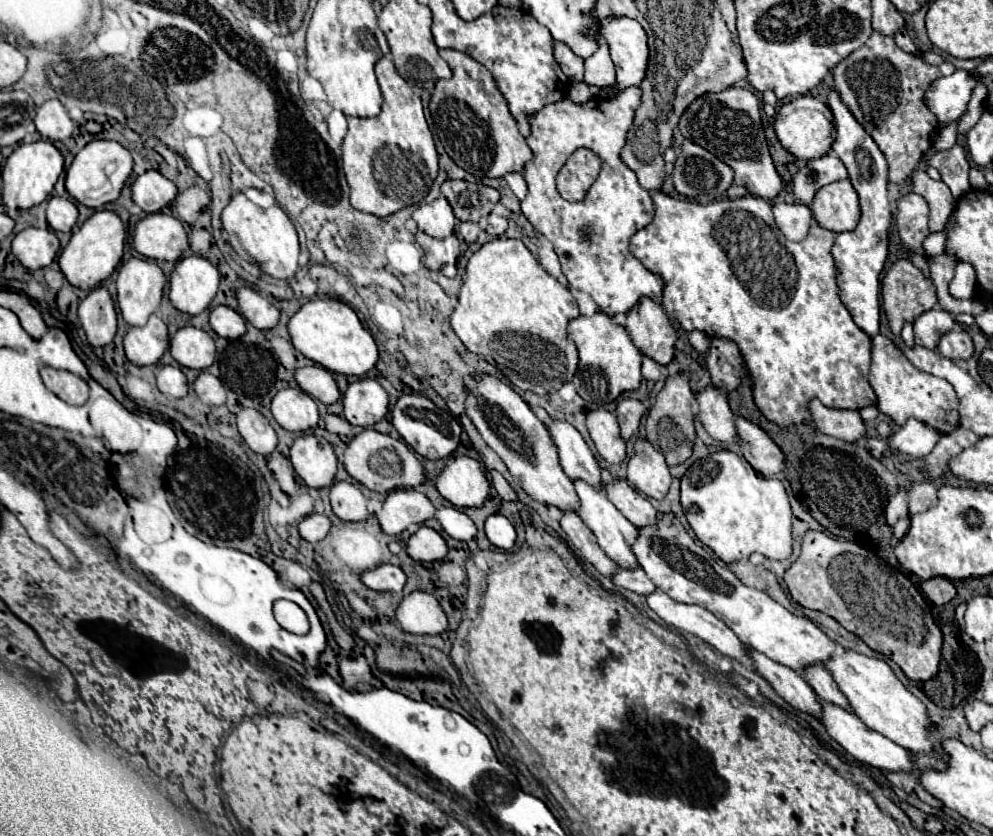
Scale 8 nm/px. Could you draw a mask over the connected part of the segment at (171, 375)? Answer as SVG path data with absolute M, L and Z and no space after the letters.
M159 366L155 372L157 388L167 398L183 398L187 394L187 378L177 366Z

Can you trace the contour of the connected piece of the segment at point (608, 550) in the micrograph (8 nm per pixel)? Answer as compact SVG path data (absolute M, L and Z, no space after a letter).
M577 480L575 482L575 490L577 490L577 496L581 500L581 508L579 508L579 516L581 520L593 530L593 534L597 536L599 540L599 546L605 550L605 554L609 558L613 558L621 568L627 568L627 570L639 570L641 564L637 562L637 556L633 554L633 542L637 542L637 528L609 502L609 498L605 498L605 494L593 490L589 484Z

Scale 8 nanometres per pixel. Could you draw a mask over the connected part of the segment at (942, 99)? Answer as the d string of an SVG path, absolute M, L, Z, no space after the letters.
M955 70L951 76L939 78L925 92L925 104L937 116L941 128L957 122L969 104L977 78L967 70Z

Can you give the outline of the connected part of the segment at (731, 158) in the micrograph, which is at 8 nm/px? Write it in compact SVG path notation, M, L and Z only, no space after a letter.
M733 86L717 94L705 94L697 98L679 120L681 134L707 148L711 154L721 158L733 172L735 184L745 186L753 196L773 200L781 190L783 182L773 166L767 138L761 124L761 106L757 94L747 86Z

